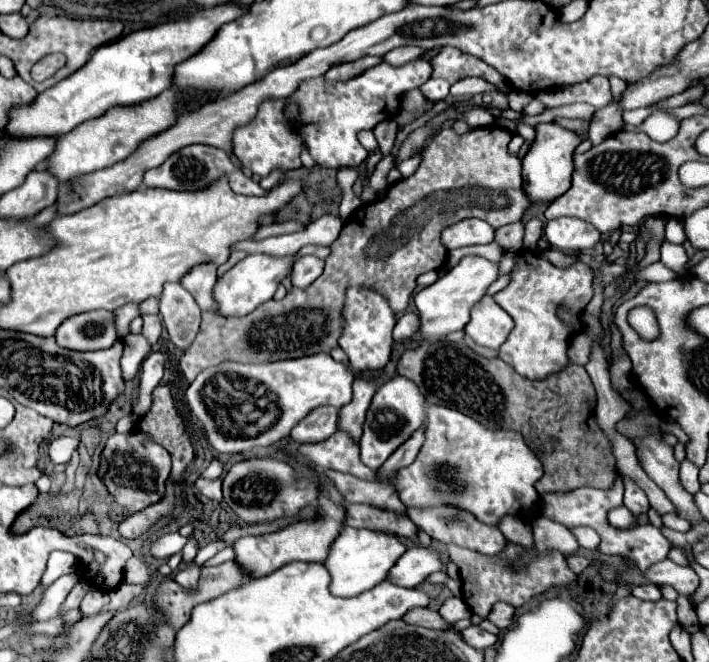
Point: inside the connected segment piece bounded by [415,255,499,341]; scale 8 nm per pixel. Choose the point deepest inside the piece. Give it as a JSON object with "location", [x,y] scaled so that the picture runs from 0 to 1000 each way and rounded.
{"location":[625,464]}

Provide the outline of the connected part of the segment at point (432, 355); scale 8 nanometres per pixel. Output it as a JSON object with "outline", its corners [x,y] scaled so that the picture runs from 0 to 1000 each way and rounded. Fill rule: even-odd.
{"outline":[[[594,518],[585,527],[574,527],[568,539],[563,542],[560,563],[580,573],[597,594],[602,609],[636,615],[642,621],[650,621],[670,636],[681,639],[690,648],[724,648],[732,651],[740,660],[740,669],[752,678],[752,684],[766,699],[766,721],[757,727],[755,739],[757,745],[780,745],[780,742],[808,742],[814,736],[842,736],[842,739],[859,739],[865,736],[867,724],[873,721],[867,705],[867,690],[862,681],[862,663],[850,654],[850,648],[842,642],[842,633],[836,621],[831,618],[831,630],[819,630],[817,618],[828,618],[828,609],[839,609],[839,585],[828,566],[828,560],[819,551],[803,551],[791,563],[774,566],[763,576],[746,576],[726,563],[724,554],[718,554],[704,539],[684,542],[673,533],[667,533],[656,518]]]}

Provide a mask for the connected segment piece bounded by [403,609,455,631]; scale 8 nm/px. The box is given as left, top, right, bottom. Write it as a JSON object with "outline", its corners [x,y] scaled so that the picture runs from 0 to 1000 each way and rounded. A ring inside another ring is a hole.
{"outline":[[[583,920],[568,932],[568,938],[580,941],[580,944],[602,947],[602,950],[633,950],[633,953],[642,953],[636,941],[630,941],[616,923],[608,923],[608,920]]]}

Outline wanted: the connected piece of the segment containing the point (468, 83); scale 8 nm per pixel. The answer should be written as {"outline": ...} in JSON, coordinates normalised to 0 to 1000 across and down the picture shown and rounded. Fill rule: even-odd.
{"outline":[[[659,116],[645,122],[636,131],[636,144],[639,147],[650,147],[650,144],[673,144],[673,140],[690,140],[690,137],[701,137],[695,128],[690,128],[687,122],[676,119],[676,116]]]}

